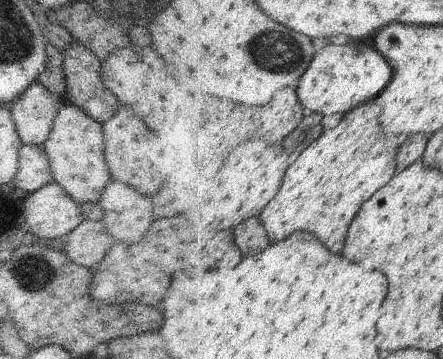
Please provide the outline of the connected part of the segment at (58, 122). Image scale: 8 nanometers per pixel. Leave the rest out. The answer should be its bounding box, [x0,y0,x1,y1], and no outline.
[43,102,111,204]

